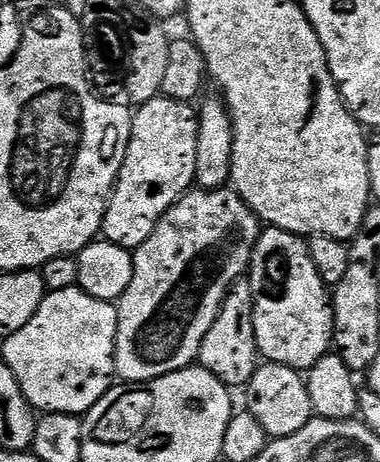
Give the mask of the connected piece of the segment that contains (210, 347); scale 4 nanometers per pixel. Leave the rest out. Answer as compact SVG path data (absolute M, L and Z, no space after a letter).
M247 278L237 279L226 293L218 317L214 325L210 325L202 341L198 363L210 373L214 373L214 377L218 377L229 389L247 388L250 377L254 377L258 366L258 352L254 337L254 297L252 284Z

